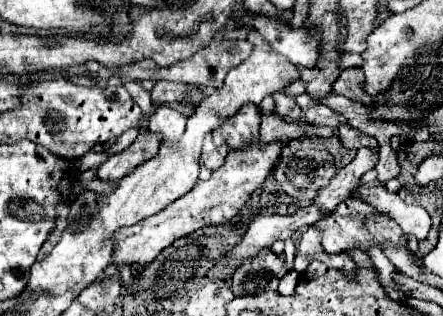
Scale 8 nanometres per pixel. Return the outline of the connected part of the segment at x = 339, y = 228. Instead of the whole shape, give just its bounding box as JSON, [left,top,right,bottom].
[318,198,408,254]

